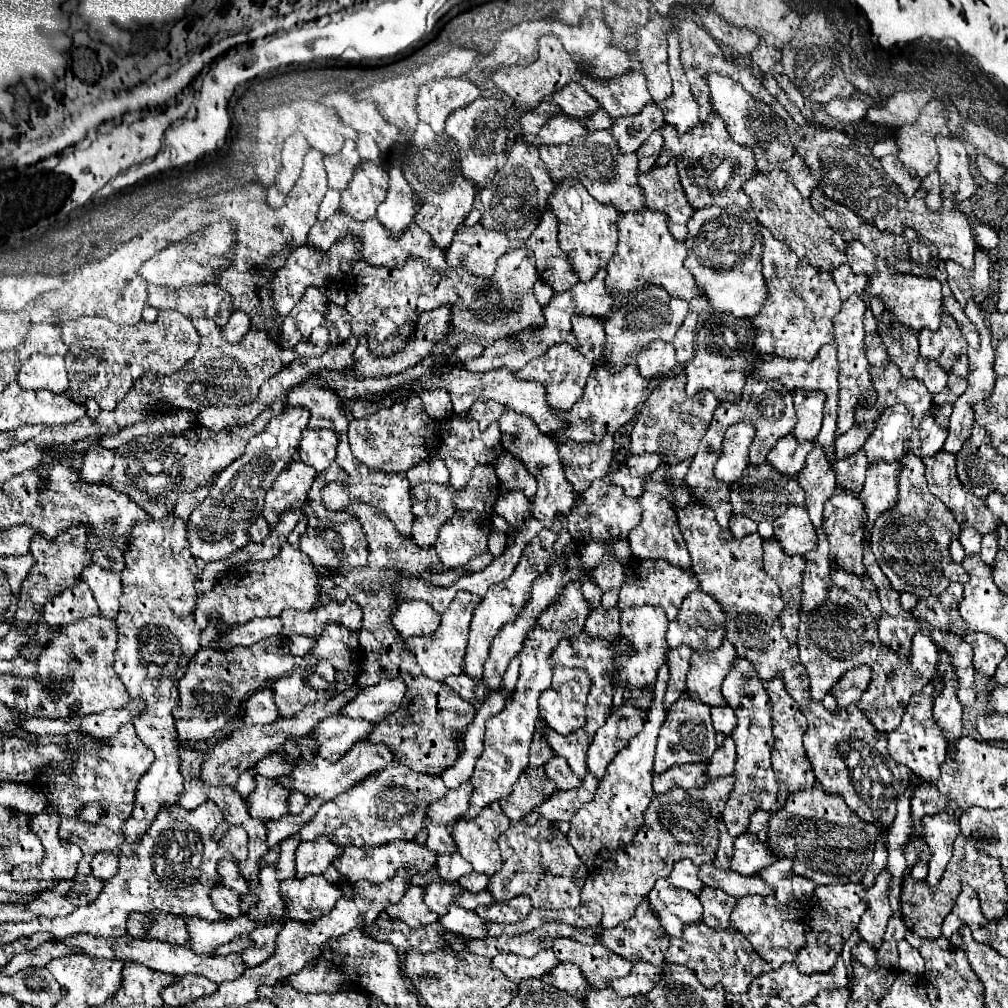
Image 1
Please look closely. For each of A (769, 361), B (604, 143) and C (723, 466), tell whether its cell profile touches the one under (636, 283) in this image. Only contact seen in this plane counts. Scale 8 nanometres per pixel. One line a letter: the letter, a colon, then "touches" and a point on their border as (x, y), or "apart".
A: apart
B: touches (632, 211)
C: apart

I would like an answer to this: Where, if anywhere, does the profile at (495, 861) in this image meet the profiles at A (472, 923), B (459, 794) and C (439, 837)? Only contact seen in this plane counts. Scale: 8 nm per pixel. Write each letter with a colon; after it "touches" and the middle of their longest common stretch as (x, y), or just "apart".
A: apart
B: touches (457, 821)
C: touches (453, 839)

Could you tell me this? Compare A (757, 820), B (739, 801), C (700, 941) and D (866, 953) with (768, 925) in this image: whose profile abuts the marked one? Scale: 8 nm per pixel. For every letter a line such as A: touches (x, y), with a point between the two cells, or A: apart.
A: apart
B: apart
C: touches (752, 946)
D: apart

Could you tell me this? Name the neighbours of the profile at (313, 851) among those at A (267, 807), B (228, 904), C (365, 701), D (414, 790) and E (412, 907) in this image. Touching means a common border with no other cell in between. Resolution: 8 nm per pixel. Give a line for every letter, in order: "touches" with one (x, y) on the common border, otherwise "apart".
A: apart
B: apart
C: apart
D: touches (327, 838)
E: apart

